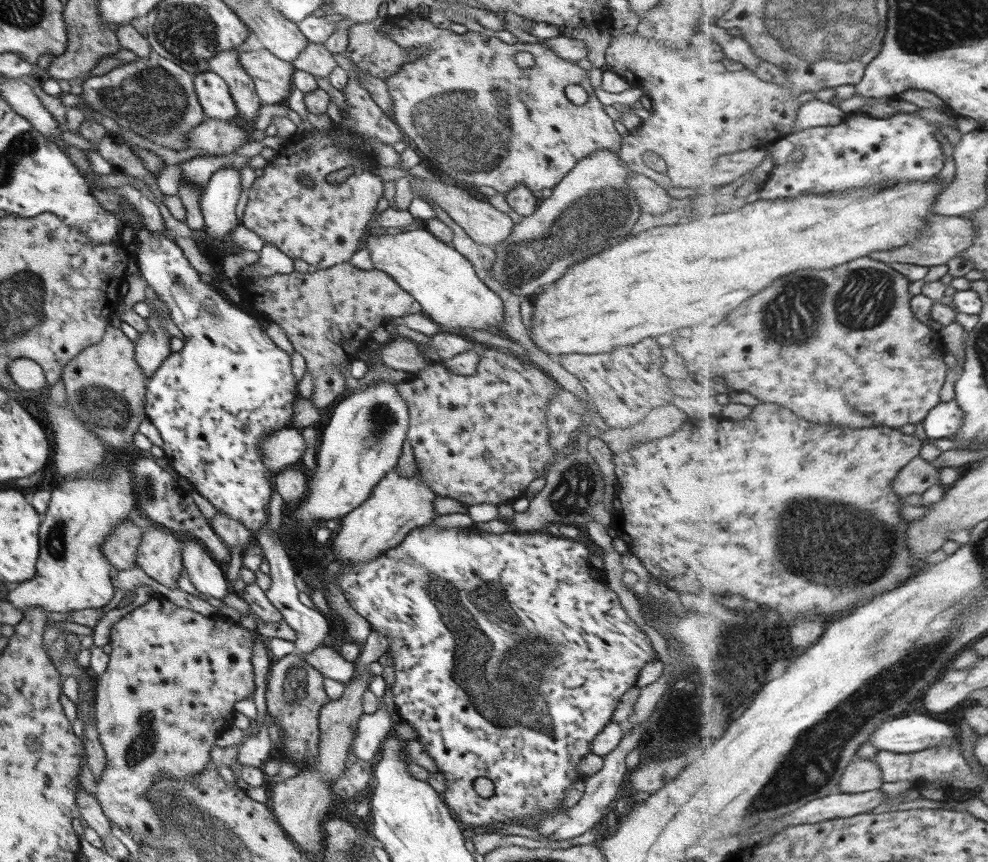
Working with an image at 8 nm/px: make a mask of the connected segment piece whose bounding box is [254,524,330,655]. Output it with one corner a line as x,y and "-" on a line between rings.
265,524
260,530
257,530
256,535
254,535
254,542
264,549
264,558
268,561
270,566
270,578
272,580
270,588
265,592
268,600
275,606
275,609
280,612
281,618
284,618
286,624
295,630
296,640
295,648
299,654
306,655
306,653
312,653
312,651
320,648
324,644
324,640
330,632
330,626
326,621
326,617
320,613
317,609
312,609
304,605
298,599
299,590
294,585
294,576
296,572
294,571
294,566
292,562
289,561
286,551
278,535
272,537
268,533
268,525

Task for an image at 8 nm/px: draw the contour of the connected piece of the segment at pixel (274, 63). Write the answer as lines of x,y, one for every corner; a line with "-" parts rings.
266,49
239,53
239,63
254,81
262,106
278,104
289,97
296,69
292,63

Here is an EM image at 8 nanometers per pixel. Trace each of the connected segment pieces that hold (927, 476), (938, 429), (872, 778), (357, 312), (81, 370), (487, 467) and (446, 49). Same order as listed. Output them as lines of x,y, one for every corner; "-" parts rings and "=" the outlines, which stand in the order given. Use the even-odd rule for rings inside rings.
918,456
900,473
895,480
896,492
903,498
912,494
924,494
928,492
934,484
940,483
940,468
936,468
924,457
=
956,398
940,403
924,422
925,432
932,438
954,438
965,423
965,412
=
858,757
847,768
840,788
846,794
862,794
882,788
884,782
884,771
876,758
866,760
=
340,263
309,272
249,276
247,269
239,278
244,302
260,312
260,318
280,325
296,352
306,360
313,374
312,404
319,409
330,406
346,388
345,372
359,351
373,343
372,332
390,318
423,314
421,304
406,292
389,274
370,268
360,270
352,263
=
108,325
102,340
84,348
64,368
64,386
68,406
78,414
78,418
92,429
109,447
122,449
123,446
130,446
136,454
143,453
133,445
134,434
139,431
143,420
147,419
145,411
147,379
143,368
137,363
135,357
135,342
128,339
122,329
=
499,348
486,349
480,357
477,366
477,372
471,375
459,375
448,371
441,365
430,365
424,370
414,374
414,377
397,383
398,392
406,401
409,410
409,429
407,430
407,439
413,446
414,461
418,464
418,475
423,481
439,496
454,498
458,502
466,505
475,504
493,504
500,505
511,503
525,495
526,488
532,480
545,476
545,468
549,462
555,462
556,453
549,443
549,430
547,427
546,411
551,402
551,396
555,396
559,390
563,389
552,377
546,374
534,362
528,359
516,356
511,352
=
420,10
405,11
404,15
396,17
388,15
388,18
392,23
392,28
389,28
385,33
390,35
390,38
409,54
409,62
405,62
401,69
390,78
384,78
393,98
393,114
391,115
393,122
401,128
401,132
408,136
408,140
416,143
416,148
419,148
420,152
423,152
424,156
427,156
428,160
431,160
432,164
436,165
436,168
440,168
440,172
445,172
449,177
452,177
452,180
456,180
458,184
474,184
476,188
489,186
496,189
498,193
505,194
514,191
518,185
524,185
526,189
530,189
532,192
541,192
544,188
554,189
572,171
580,159
590,156
597,150
606,149
613,153
619,152
623,138
614,127
615,120
604,111
604,105
598,101
594,93
595,88
590,85
588,71
578,66
577,61
566,60
556,54
548,45
541,43
533,44
518,41
514,44
506,44
498,37
488,36
484,32
468,31
464,34
456,34
451,29
440,29
433,25
431,21
428,21
428,18
422,16
-
515,52
530,52
534,56
534,66
532,68
520,68
515,63
-
568,84
582,86
588,93
588,102
580,106
574,105
564,93
564,88

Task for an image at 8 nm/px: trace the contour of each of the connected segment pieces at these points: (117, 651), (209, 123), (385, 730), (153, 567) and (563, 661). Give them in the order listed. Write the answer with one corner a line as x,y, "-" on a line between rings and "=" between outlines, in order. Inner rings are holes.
154,596
146,604
137,607
132,612
126,614
120,621
116,622
110,631
109,644
112,652
109,655
109,664
106,671
99,676
95,676
98,686
95,701
95,718
97,720
96,730
105,750
106,764
103,770
100,784
97,784
95,798
100,803
103,813
116,824
122,832
129,836
138,836
136,841
142,842
142,836
163,836
163,820
160,820
158,813
154,810
154,805
149,802
146,795
152,789
152,785
165,778
176,778
193,782
195,776
202,772
211,761
212,745
215,744
217,736
224,731
228,731
234,724
234,713
236,702
242,702
253,698
255,688
255,675
252,665
252,642
254,634
258,634
256,629
249,630
240,627
239,623
223,618
219,615
215,617
205,617
202,614
190,609
178,607
172,604
165,597
=
205,117
196,128
187,134
185,148
200,148
211,155
227,155
238,150
248,142
250,134
228,120
=
380,701
379,704
380,707
376,712
374,712
374,714
362,714
360,716
357,725
358,736
356,736
356,738
353,740
353,754
360,760
365,760
366,762
370,762
370,760
376,756
376,752
378,752
382,742
384,739
386,739
386,736
394,731
395,723
390,717
390,714
388,714
385,702
=
154,524
144,528
136,565
165,590
176,591
176,582
185,570
182,551
182,542
172,532
=
430,523
411,530
403,538
403,541
400,541
400,544
397,547
390,549
383,555
377,556
375,559
364,561
363,563
348,565
339,574
339,588
341,588
341,592
346,597
348,604
371,624
371,628
384,634
386,640
388,640
387,652
390,653
392,658
394,658
394,670
396,671
396,680
394,680
394,686
392,686
392,694
394,695
394,704
396,705
398,716
402,717
402,722
408,723
414,729
414,731
416,731
416,734
418,734
417,740
424,745
425,751
430,755
430,758
432,758
434,764
436,764
438,767
439,772
443,774
446,783
446,790
441,793
441,798
448,808
454,812
454,816
456,816
460,822
463,822
467,829
485,827
486,830
491,830
491,828
500,827
503,824
509,823
523,825
523,823
529,822
530,820
534,820
534,818
541,816
541,813
555,812
555,810
558,808
564,809
562,799
566,797
568,789
570,789
572,784
574,784
574,782
577,780
584,779
582,772
576,770
576,765
582,760
582,758
584,758
584,756
590,754
592,741
594,741
596,736
600,735
600,732
604,730
604,728
611,722
614,709
618,705
618,702
620,702
622,696
624,696
624,694
626,694
630,688
636,686
640,671
644,669
646,664
656,659
656,656
654,656
655,650
652,647
652,640
648,637
648,634
646,634
644,630
640,629
638,624
634,623
634,621
628,617
628,614
626,611
624,611
616,592
614,592
612,588
608,587
604,581
593,578
590,575
590,555
591,554
590,551
588,551
588,547
586,547
584,543
575,541
574,539
567,539
563,536
554,536
550,533
540,533
540,531
518,533
514,532
514,530
508,530
502,534
493,534
477,531
472,526
445,529
436,526
434,523
-
472,588
474,588
474,594
476,594
476,592
480,592
478,588
486,588
486,590
490,590
490,592
492,592
490,602
488,602
488,604
490,604
490,612
488,612
488,608
482,608
482,606
478,604
478,602
482,602
482,598
480,598
482,594
476,594
476,596
474,596
474,594
470,594
470,592
472,592
-
480,776
489,778
494,784
494,794
493,796
490,796
490,798
482,798
482,796
479,796
473,788
474,780
476,778
480,778

